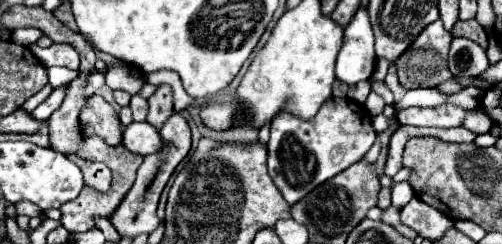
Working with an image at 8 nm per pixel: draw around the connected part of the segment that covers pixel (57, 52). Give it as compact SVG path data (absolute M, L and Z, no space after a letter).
M36 43L28 46L32 54L36 54L36 58L44 64L44 66L64 66L70 70L78 70L80 64L80 56L78 52L70 46L70 44L52 44L50 48L41 48Z

